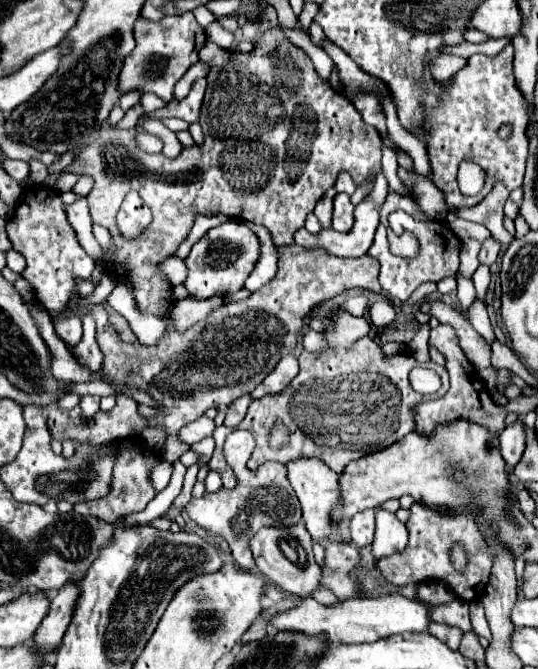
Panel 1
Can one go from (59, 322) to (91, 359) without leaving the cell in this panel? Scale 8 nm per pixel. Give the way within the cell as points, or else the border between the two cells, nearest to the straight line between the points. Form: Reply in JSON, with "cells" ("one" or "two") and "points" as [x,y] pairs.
{"cells":"two","points":[[71,348],[74,348],[82,340],[83,325],[81,316]]}

